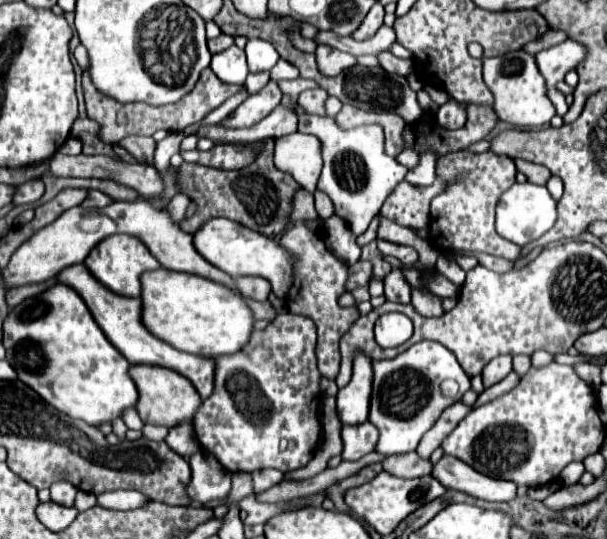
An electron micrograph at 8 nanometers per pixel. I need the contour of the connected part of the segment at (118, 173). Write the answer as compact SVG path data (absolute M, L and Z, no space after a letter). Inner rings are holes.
M56 153L52 157L52 163L50 163L50 175L52 177L96 177L96 179L108 179L108 181L116 181L120 185L126 185L130 189L134 189L136 193L144 195L144 197L162 197L164 193L160 193L164 189L164 181L158 173L156 167L152 165L140 165L140 163L124 163L124 161L118 161L118 159L112 159L112 157L106 157L106 155L62 155L62 153Z

